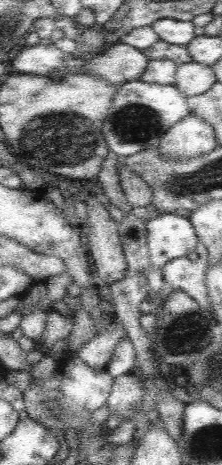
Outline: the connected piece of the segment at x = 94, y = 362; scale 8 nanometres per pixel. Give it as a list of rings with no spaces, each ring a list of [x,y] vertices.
[[[115,319],[115,323],[109,329],[100,332],[85,345],[81,345],[77,356],[89,365],[89,368],[97,372],[105,371],[112,354],[123,338],[125,337],[122,325]]]

